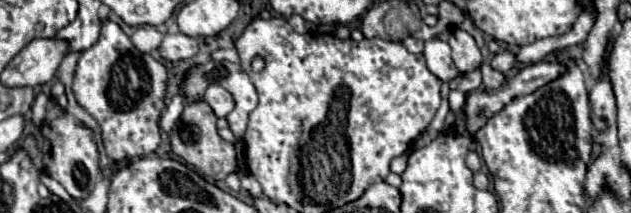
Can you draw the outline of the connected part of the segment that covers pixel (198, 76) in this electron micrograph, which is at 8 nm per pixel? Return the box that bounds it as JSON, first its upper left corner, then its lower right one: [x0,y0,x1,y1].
[190,61,258,139]

